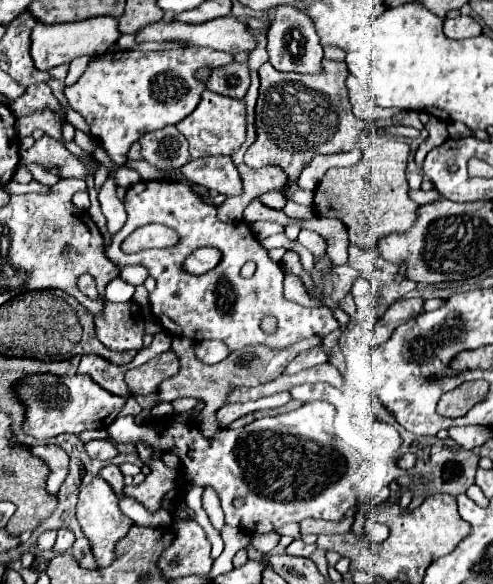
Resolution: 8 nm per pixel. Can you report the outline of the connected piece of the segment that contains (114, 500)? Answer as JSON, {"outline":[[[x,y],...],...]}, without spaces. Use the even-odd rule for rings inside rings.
{"outline":[[[96,476],[88,486],[84,486],[78,494],[78,510],[76,510],[76,518],[86,534],[86,538],[90,540],[94,558],[98,562],[100,568],[106,568],[114,562],[114,548],[118,544],[118,540],[122,540],[126,536],[126,532],[132,528],[132,520],[128,516],[124,516],[118,508],[118,496],[114,494],[114,490],[110,488],[110,484],[106,484],[106,480],[102,480],[100,476]]]}

